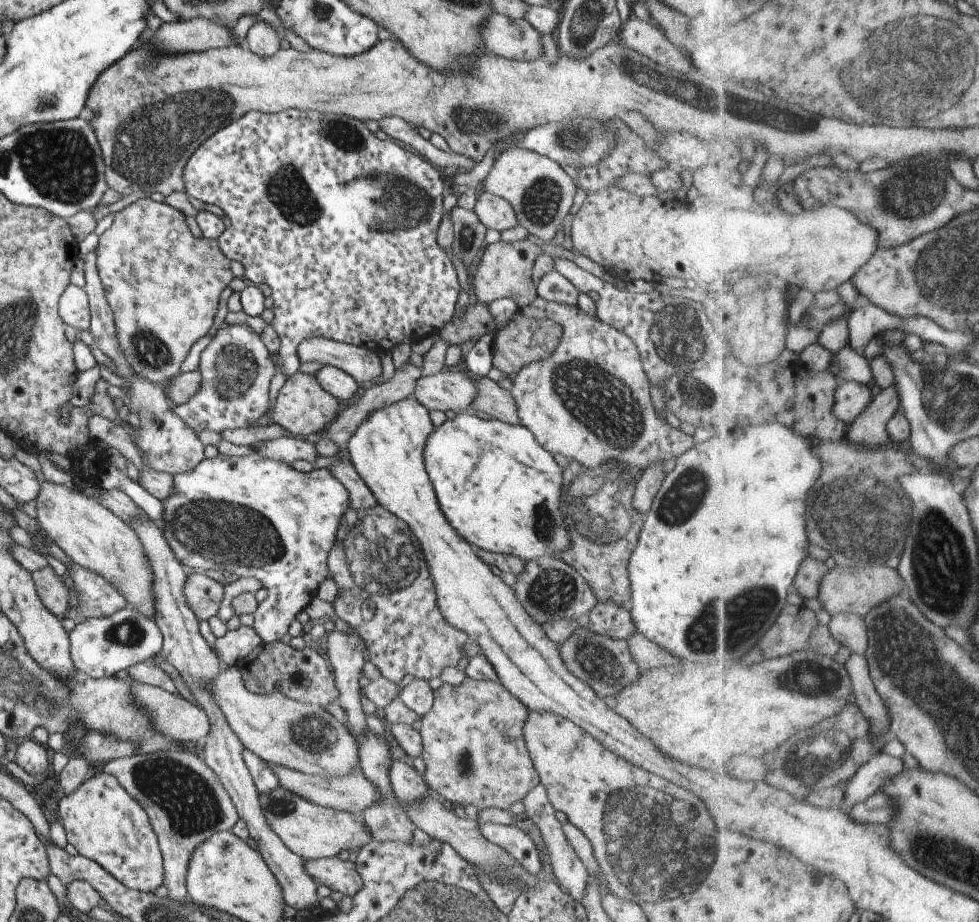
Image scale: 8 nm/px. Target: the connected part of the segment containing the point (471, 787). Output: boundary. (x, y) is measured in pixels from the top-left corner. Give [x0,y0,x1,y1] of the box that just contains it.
[419,676,537,810]

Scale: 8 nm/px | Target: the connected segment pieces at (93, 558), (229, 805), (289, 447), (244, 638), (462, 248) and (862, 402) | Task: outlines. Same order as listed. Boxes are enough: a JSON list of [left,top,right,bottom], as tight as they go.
[[35,481,153,620],[98,750,239,903],[254,436,319,465],[213,625,261,668],[448,206,485,273],[834,381,877,425]]

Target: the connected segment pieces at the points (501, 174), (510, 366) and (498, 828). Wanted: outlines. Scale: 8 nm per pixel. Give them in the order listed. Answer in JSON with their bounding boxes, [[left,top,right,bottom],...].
[[482,146,576,242],[492,312,562,376],[478,823,540,875]]

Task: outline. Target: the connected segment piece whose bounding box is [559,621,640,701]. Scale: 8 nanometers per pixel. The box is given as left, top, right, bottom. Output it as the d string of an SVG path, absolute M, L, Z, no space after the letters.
M580 621L578 628L561 643L559 654L569 672L586 682L596 695L606 701L613 700L625 685L638 679L640 667L633 662L627 643L590 631L584 621Z

